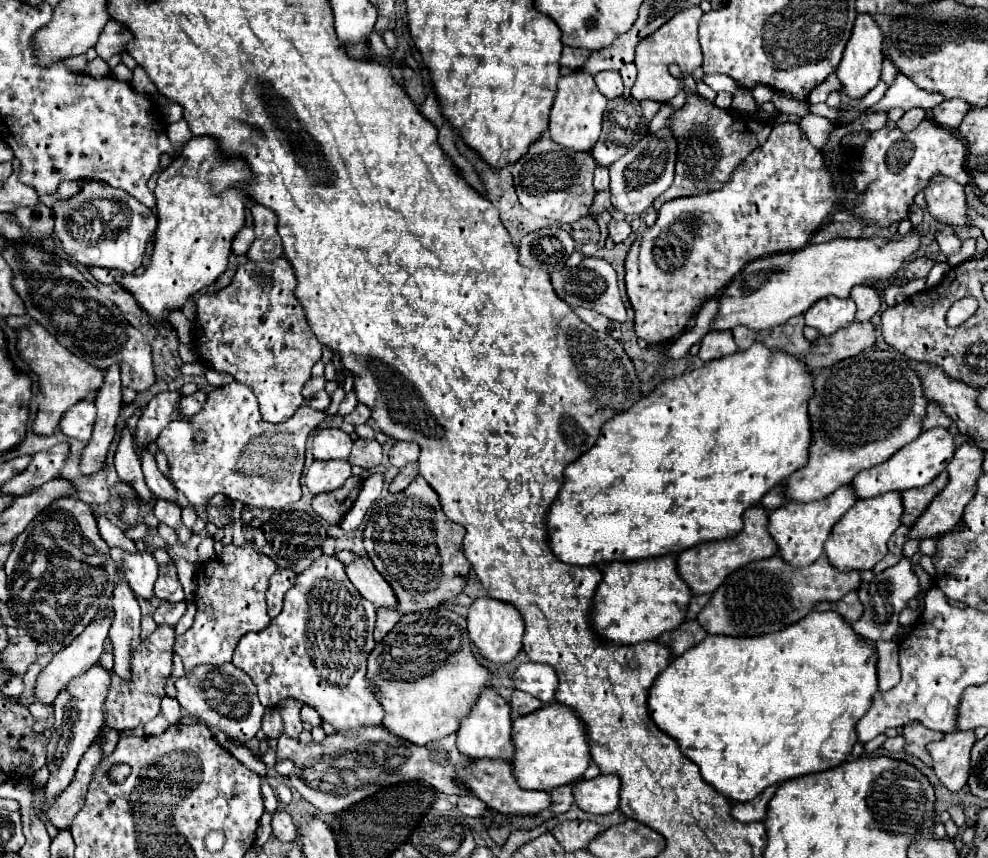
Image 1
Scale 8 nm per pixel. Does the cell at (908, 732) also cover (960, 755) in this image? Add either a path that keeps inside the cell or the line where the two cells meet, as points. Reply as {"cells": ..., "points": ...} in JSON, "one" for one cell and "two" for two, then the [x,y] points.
{"cells":"two","points":[[933,766],[933,759],[932,756],[928,753],[927,746],[929,744],[932,744],[933,742],[940,741],[940,739],[943,739],[944,734]]}

